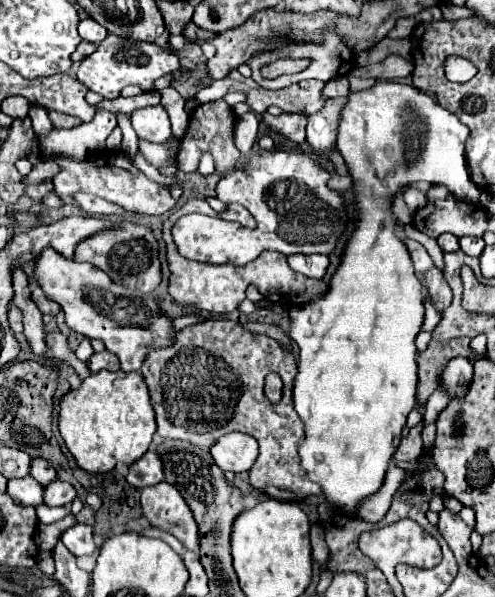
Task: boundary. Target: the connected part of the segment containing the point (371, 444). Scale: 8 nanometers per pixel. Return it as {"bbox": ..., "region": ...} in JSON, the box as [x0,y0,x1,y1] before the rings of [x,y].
{"bbox":[287,81,479,513],"region":[[[377,81],[369,89],[349,91],[347,103],[341,109],[337,151],[345,159],[353,181],[353,191],[357,195],[357,227],[343,249],[341,263],[329,281],[325,297],[289,309],[291,327],[287,335],[301,349],[299,373],[293,387],[295,411],[303,419],[307,435],[299,449],[301,465],[311,481],[323,487],[327,501],[351,513],[361,499],[373,495],[383,485],[385,471],[391,465],[393,453],[401,441],[401,429],[405,427],[407,415],[417,401],[415,337],[419,335],[425,319],[421,295],[423,285],[413,271],[411,255],[403,245],[403,239],[397,235],[399,225],[391,211],[393,197],[397,191],[407,189],[409,183],[417,179],[435,179],[458,199],[479,203],[479,189],[467,173],[467,135],[467,125],[443,109],[431,95],[413,85]]]}

